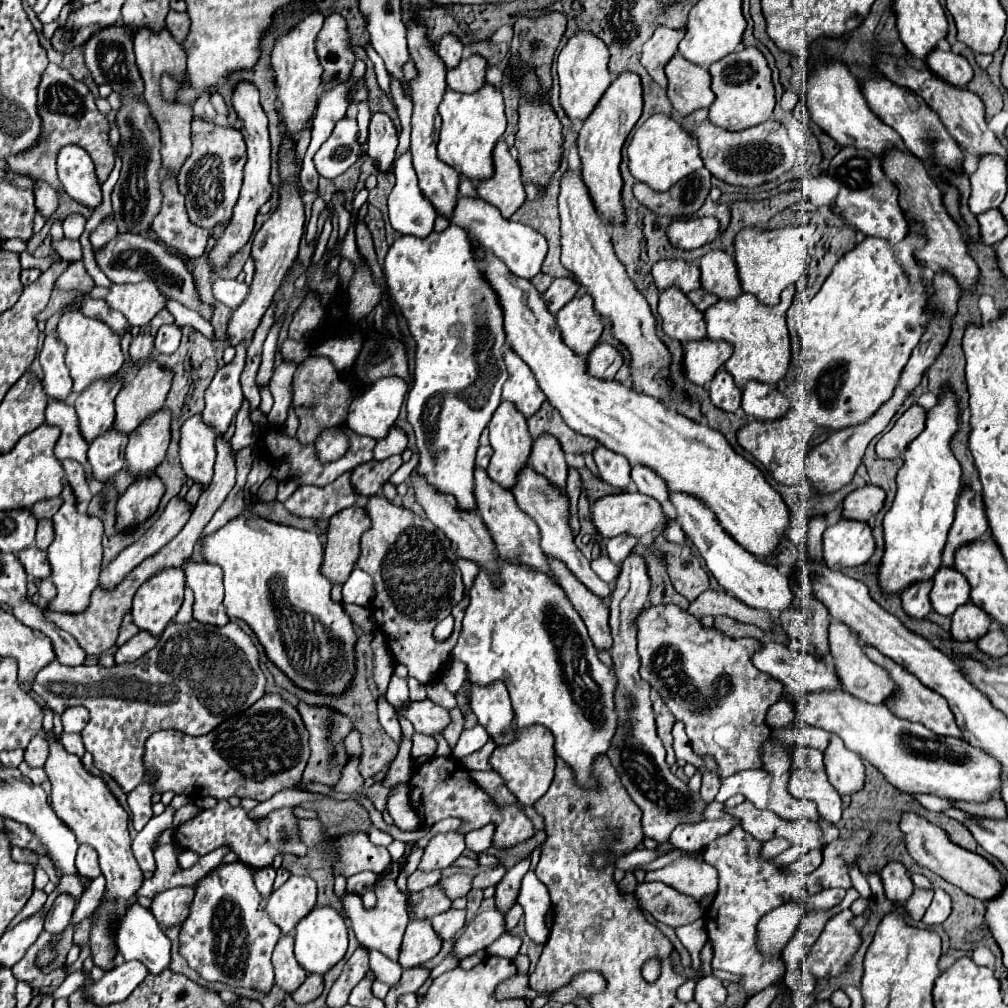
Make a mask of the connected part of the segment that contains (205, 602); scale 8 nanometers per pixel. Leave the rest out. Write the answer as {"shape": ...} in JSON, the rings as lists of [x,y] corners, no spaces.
{"shape":[[[185,562],[187,586],[195,592],[193,618],[213,626],[225,626],[229,622],[223,608],[223,572],[215,564]]]}

